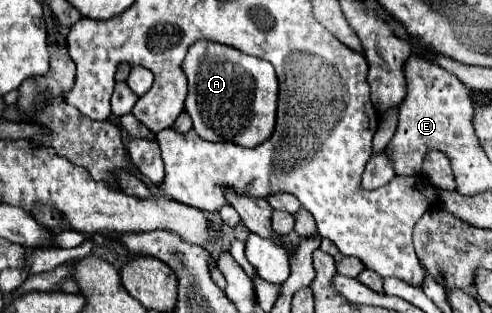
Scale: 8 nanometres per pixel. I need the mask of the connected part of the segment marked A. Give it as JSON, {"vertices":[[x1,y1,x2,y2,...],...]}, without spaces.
{"vertices":[[198,41,184,59,188,77,188,99,184,109,194,121,196,133,206,141,232,141,242,147,256,147,274,131,278,79,274,67,258,57,248,57,234,47]]}

